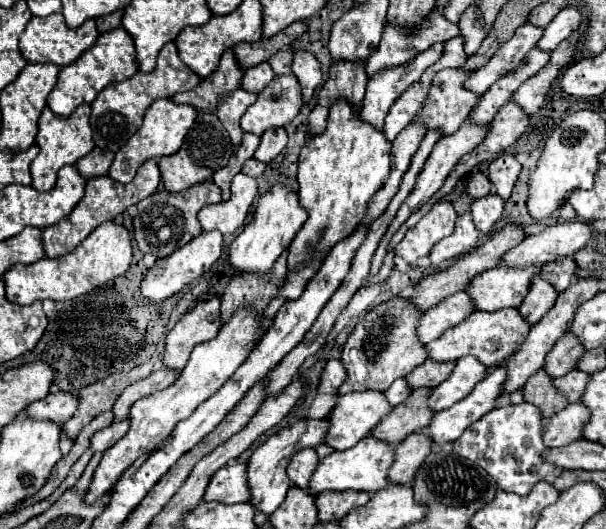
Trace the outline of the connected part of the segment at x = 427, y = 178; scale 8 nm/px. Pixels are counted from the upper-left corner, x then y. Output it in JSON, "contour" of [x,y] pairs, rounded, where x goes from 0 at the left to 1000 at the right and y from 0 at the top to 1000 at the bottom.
{"contour":[[[767,229],[748,255],[734,255],[734,259],[728,259],[724,267],[721,267],[721,274],[718,274],[718,282],[711,285],[711,293],[708,293],[708,301],[705,301],[705,308],[701,308],[701,316],[698,316],[698,323],[695,323],[695,331],[688,335],[688,346],[685,346],[685,357],[682,357],[682,365],[668,376],[668,384],[658,391],[658,399],[655,399],[655,410],[649,414],[649,422],[642,425],[642,433],[639,433],[639,440],[635,440],[635,452],[629,452],[629,459],[625,459],[625,467],[622,467],[622,474],[619,474],[619,482],[616,482],[616,497],[612,497],[612,516],[609,516],[609,524],[612,520],[619,520],[622,516],[622,509],[629,505],[629,497],[632,497],[632,486],[635,486],[635,478],[639,478],[639,467],[642,467],[642,456],[645,456],[645,448],[649,448],[649,440],[655,440],[655,433],[672,418],[672,410],[675,406],[682,406],[698,384],[705,384],[708,376],[711,376],[711,369],[718,365],[718,361],[724,361],[724,353],[734,346],[734,338],[738,338],[738,331],[751,319],[751,312],[757,308],[757,301],[764,297],[764,293],[771,293],[774,285],[781,285],[797,263],[800,263],[800,255],[807,251],[807,233],[804,236],[784,236],[784,233],[777,233],[777,229]]]}

